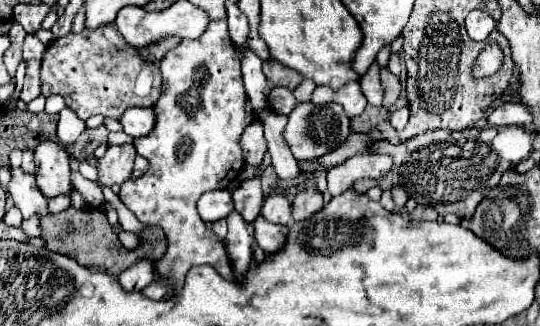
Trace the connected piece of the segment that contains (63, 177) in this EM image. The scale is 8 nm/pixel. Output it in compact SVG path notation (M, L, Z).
M42 141L34 149L34 161L36 161L36 181L40 191L46 197L56 195L70 195L70 165L68 165L68 153L56 145L54 141Z

